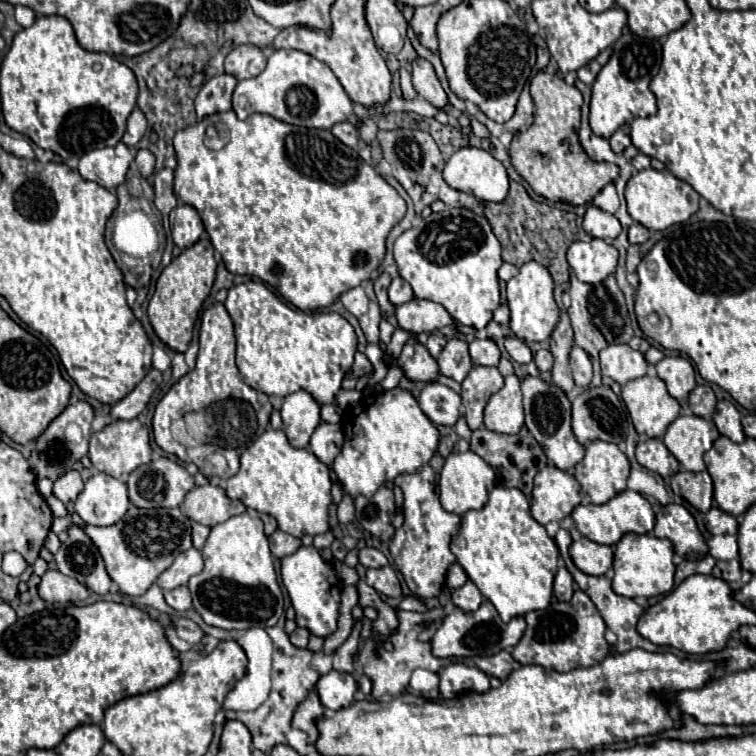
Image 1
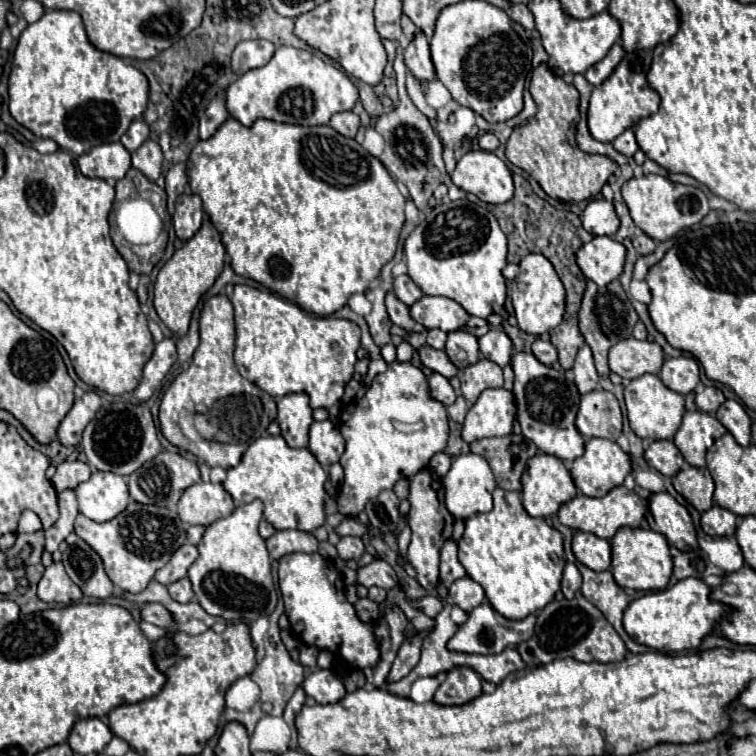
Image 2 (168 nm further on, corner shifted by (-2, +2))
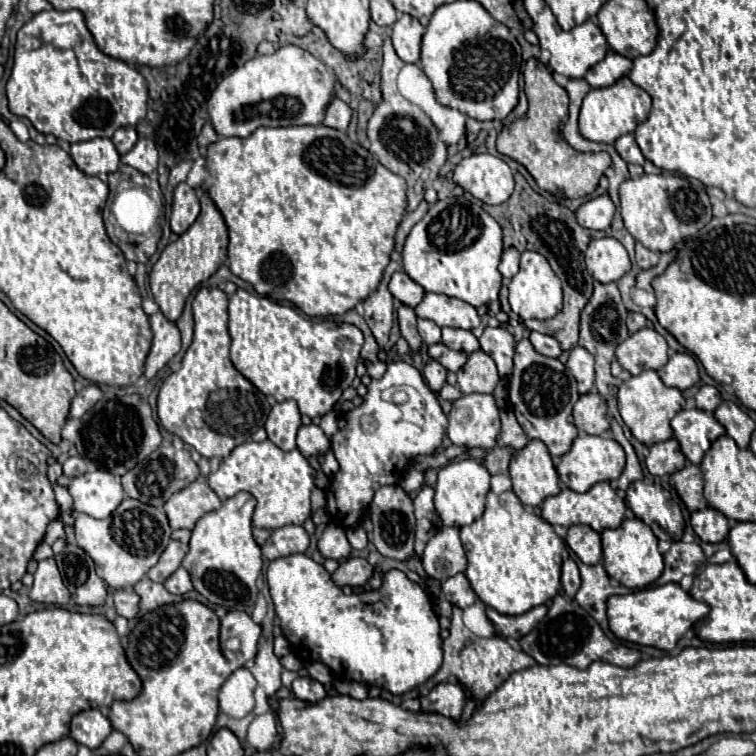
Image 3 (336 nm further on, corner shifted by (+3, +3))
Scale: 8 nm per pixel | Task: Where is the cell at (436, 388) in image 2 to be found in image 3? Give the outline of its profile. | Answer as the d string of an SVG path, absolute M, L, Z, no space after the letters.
M428 361L428 365L424 365L424 377L428 381L428 387L434 391L434 393L440 393L440 389L444 387L446 383L446 369L442 365L438 365L436 361Z

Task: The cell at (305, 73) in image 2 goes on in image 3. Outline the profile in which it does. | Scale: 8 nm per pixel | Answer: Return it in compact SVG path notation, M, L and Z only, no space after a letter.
M284 45L272 55L256 55L246 65L224 77L216 91L210 95L208 113L214 129L222 137L248 137L258 127L286 127L286 125L320 125L328 105L336 97L334 73L314 55L296 45Z

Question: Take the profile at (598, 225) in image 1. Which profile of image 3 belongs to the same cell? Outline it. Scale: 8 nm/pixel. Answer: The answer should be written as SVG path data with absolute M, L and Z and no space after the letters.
M600 195L596 199L590 199L582 203L576 211L576 219L582 227L592 231L604 231L610 227L614 217L614 203L608 195Z

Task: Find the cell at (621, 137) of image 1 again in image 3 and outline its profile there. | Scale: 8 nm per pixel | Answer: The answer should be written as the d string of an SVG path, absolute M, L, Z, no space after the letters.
M622 135L622 137L618 137L616 139L616 143L614 143L614 147L618 149L618 153L620 153L620 157L626 161L626 163L638 163L638 165L644 165L644 155L640 153L640 147L636 145L636 141L634 141L634 135Z

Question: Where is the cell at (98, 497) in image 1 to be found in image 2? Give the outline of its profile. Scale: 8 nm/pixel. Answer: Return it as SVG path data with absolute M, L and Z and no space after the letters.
M95 472L75 488L79 512L95 522L107 522L121 514L129 502L129 490L123 476L113 472Z

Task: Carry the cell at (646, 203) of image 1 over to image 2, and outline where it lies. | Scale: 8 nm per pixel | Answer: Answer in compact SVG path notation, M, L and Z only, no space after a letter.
M659 174L631 178L623 184L621 192L623 192L625 204L629 206L635 226L639 226L649 238L659 242L673 238L683 228L691 228L693 224L701 222L709 214L709 202L703 190L671 182L669 178Z

